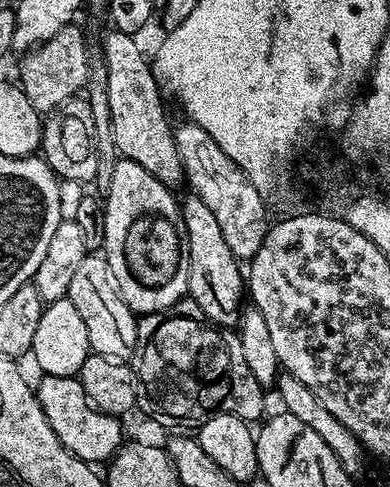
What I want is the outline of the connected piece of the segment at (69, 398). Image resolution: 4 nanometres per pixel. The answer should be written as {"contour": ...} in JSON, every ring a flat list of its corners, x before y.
{"contour":[[43,375,41,379,36,384,38,401,44,410,44,418,48,418,48,426,56,430,56,438,60,438,62,445,73,456,79,456,84,461,109,461,124,443,123,421,98,411,84,394,82,383,75,377]]}

